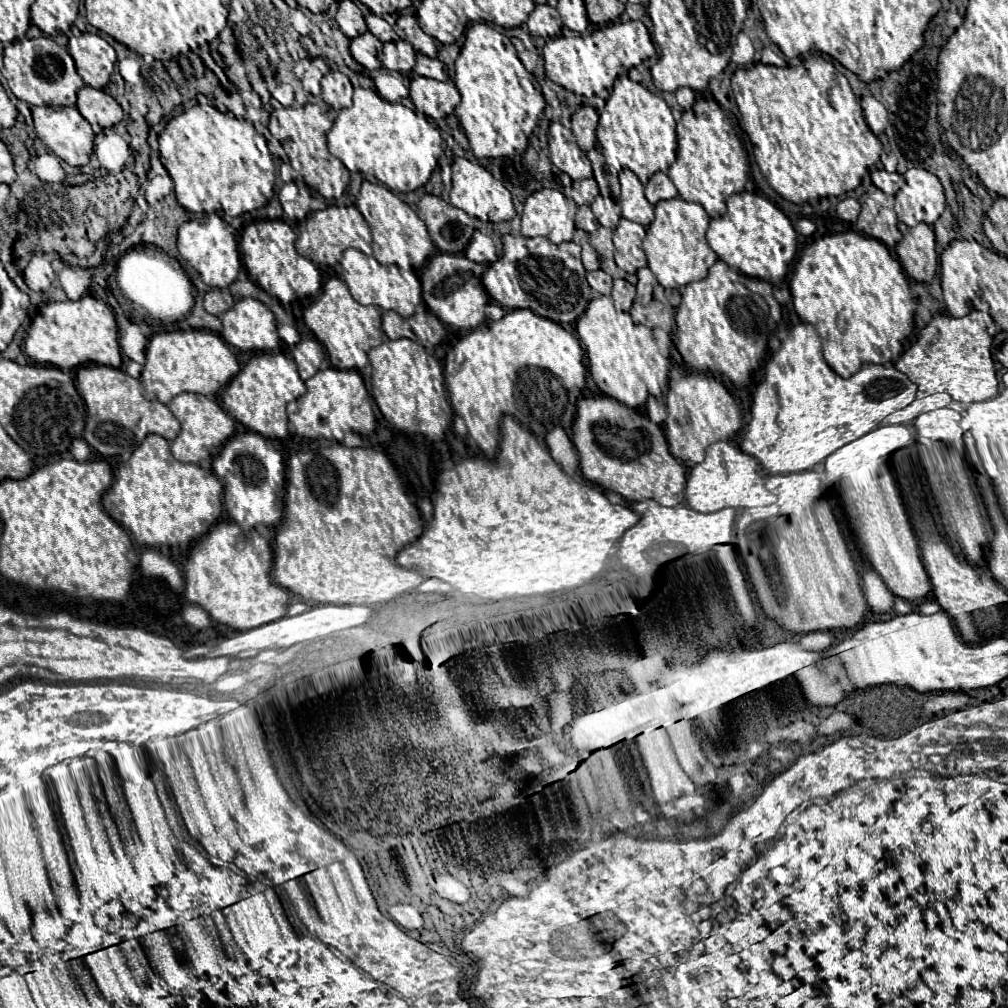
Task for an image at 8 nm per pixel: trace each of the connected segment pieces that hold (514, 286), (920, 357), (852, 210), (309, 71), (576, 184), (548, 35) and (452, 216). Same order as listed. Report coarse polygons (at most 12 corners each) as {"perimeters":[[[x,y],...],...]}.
{"perimeters":[[[503,237],[483,275],[507,309],[577,335],[593,291],[581,247]],[[935,317],[897,359],[921,393],[987,401],[995,321]],[[847,197],[837,205],[837,217],[855,223],[859,201]],[[311,59],[301,83],[315,97],[321,95],[321,79],[329,73],[323,59]],[[595,179],[572,180],[563,194],[577,205],[591,205],[599,195]],[[537,5],[527,19],[531,35],[545,41],[561,35],[555,7]],[[423,195],[417,215],[445,253],[463,253],[473,219],[441,197]]]}

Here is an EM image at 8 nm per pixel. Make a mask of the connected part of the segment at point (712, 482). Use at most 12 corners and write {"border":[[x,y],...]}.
{"border":[[727,441],[689,470],[699,513],[773,505],[757,461]]}

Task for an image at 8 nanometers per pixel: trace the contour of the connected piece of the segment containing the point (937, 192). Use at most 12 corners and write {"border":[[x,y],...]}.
{"border":[[925,169],[903,177],[933,225],[945,211],[941,181]]}

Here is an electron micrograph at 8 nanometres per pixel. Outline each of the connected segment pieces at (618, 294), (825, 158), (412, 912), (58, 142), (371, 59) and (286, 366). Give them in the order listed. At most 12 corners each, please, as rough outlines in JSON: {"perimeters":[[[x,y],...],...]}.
{"perimeters":[[[615,279],[611,297],[615,309],[627,313],[635,299],[635,287]],[[819,55],[735,71],[769,185],[805,205],[879,163],[845,75]],[[393,905],[389,915],[405,929],[423,927],[413,905]],[[33,107],[37,137],[83,167],[95,133],[77,107]],[[369,31],[351,39],[351,55],[379,69],[381,41]],[[259,353],[223,391],[225,411],[287,439],[287,403],[305,393],[293,359]]]}

